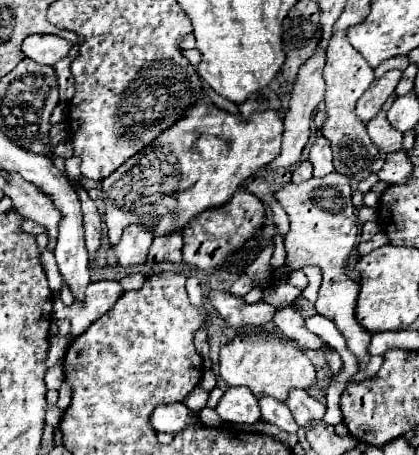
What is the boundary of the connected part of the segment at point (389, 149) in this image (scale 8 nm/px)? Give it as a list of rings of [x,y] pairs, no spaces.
[[[393,93],[383,105],[381,111],[367,123],[369,137],[383,153],[392,153],[403,149],[403,134],[393,129],[385,119],[385,113],[387,113],[395,99],[396,95]]]

